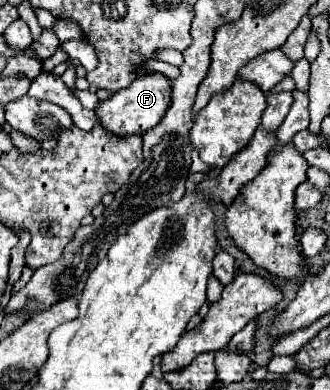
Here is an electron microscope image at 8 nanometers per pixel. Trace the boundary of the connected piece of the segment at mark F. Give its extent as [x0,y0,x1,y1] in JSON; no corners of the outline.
[95,73,171,137]

